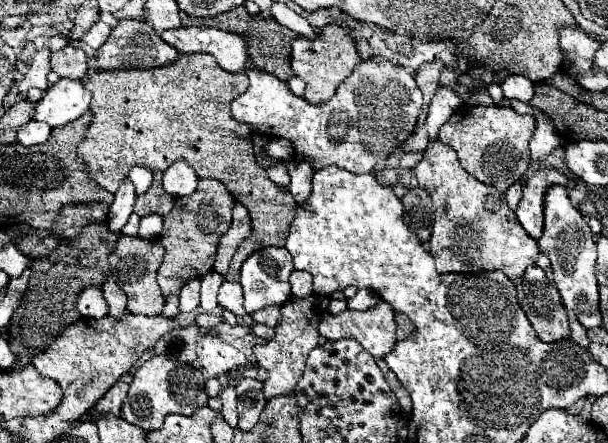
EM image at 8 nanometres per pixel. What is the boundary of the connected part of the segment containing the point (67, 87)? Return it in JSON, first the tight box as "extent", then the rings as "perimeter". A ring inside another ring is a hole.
{"extent":[34,80,92,128],"perimeter":[[[60,80],[48,88],[44,98],[36,104],[34,120],[48,122],[52,128],[80,118],[90,108],[92,94],[80,80]]]}

